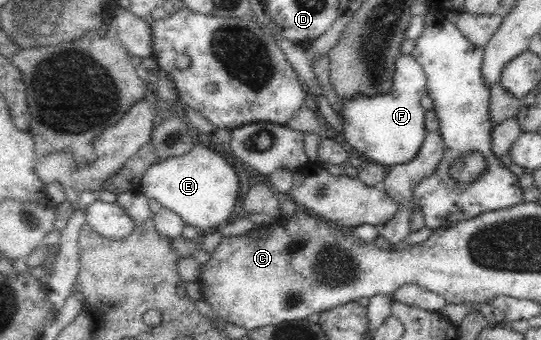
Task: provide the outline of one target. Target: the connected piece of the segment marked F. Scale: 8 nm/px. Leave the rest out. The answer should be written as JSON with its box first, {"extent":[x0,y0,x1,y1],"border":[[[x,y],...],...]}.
{"extent":[336,54,427,166],"border":[[[411,54],[401,55],[395,62],[392,89],[388,93],[371,97],[358,93],[342,99],[340,110],[336,111],[342,124],[340,135],[364,161],[389,166],[410,161],[418,153],[427,134],[425,110],[420,104],[420,98],[426,94],[426,82],[427,77],[414,57]]]}

